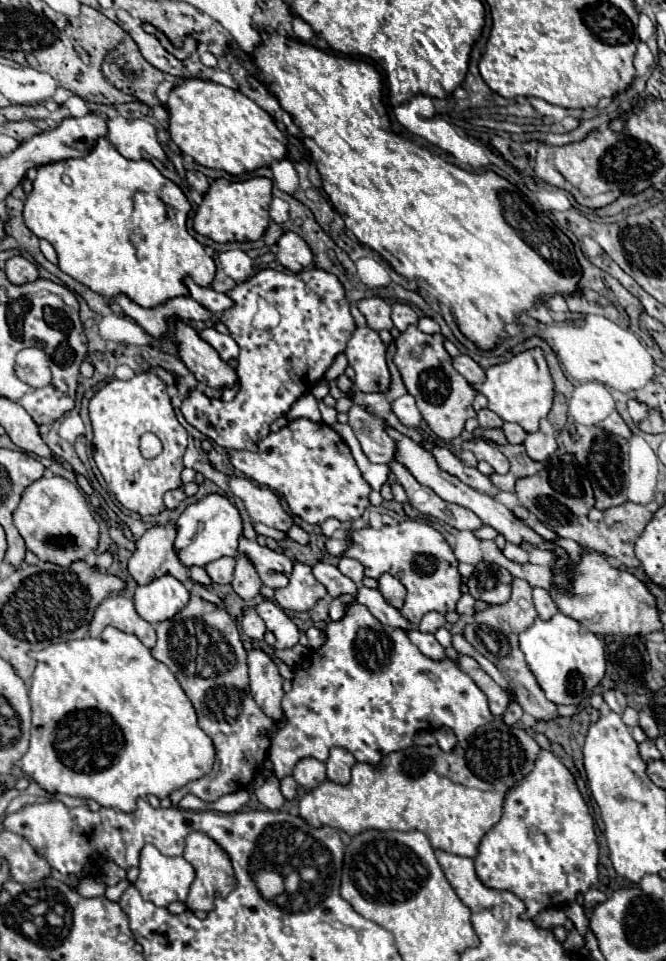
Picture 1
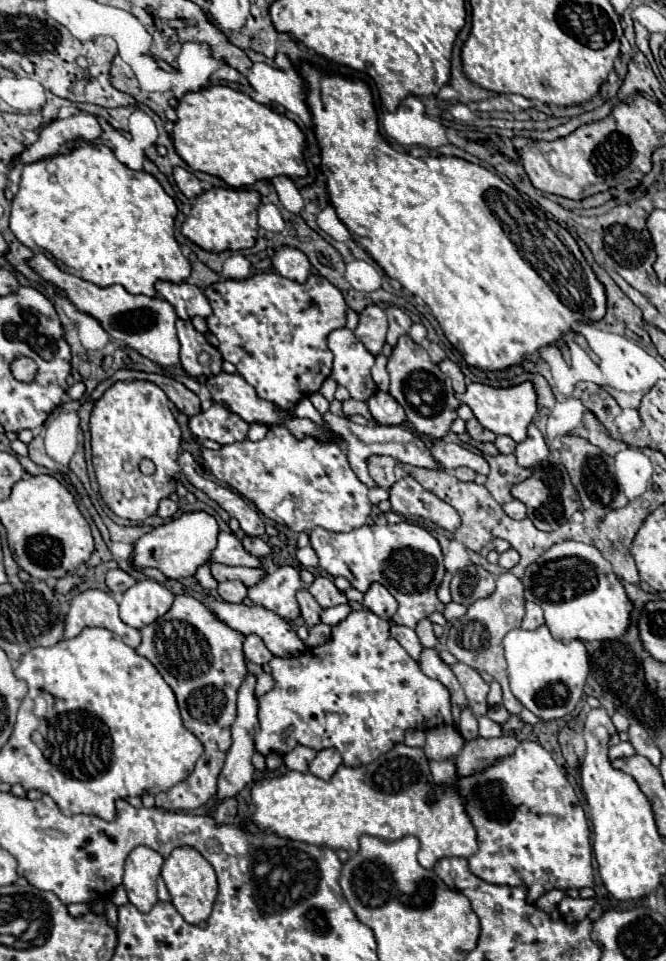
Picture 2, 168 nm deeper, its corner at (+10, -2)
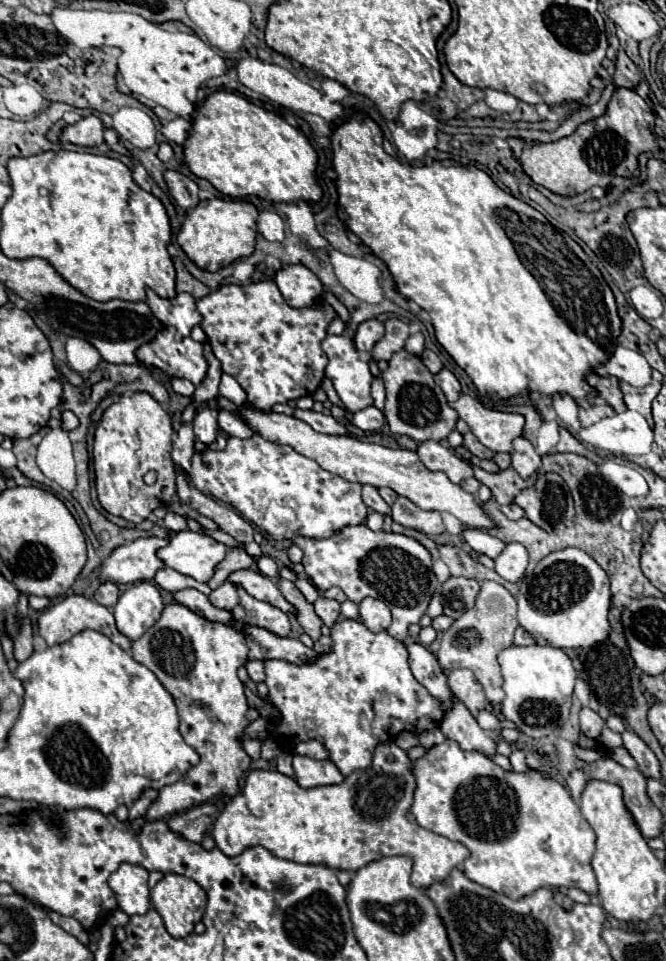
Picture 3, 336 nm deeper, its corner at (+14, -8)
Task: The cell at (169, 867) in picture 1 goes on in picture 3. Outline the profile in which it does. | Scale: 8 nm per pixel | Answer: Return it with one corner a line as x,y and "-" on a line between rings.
121,864
111,876
109,886
113,888
119,908
129,914
145,914
151,908
151,896
147,886
149,872
139,864

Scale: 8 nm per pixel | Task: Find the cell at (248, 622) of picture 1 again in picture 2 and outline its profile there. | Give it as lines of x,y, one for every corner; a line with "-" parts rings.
255,634
245,638
245,656
255,664
267,664
273,658
273,654
265,648
261,638
257,638

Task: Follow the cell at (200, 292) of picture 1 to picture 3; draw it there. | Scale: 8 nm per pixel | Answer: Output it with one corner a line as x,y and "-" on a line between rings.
149,288
145,302
163,324
175,326
181,336
189,336
191,328
201,324
201,314
197,312
195,298
191,294
181,292
173,298
161,298

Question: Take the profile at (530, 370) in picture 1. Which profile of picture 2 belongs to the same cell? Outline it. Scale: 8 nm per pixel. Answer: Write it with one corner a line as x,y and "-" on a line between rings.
525,382
513,388
491,388
491,386
483,386
483,384
469,384
467,392
457,396
463,404
467,404
475,418
479,420
479,424
487,430
491,430
497,436
509,436
515,442
523,442
527,438
527,426
533,418
533,414
537,412
537,394
535,388

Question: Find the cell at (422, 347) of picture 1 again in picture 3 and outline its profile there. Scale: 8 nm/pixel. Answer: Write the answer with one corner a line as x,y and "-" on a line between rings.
405,348
395,352
389,360
389,368
383,372
383,382
387,390
385,398
385,418
393,434
405,434
417,442
443,440
455,430
457,412
449,406
443,390
435,384
433,374
425,368
419,356
409,354

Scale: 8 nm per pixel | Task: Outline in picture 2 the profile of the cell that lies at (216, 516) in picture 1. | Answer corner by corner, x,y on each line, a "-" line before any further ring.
187,512
181,514
167,524
161,524
153,528
149,534
141,536
133,544
133,560
131,566
141,570
141,568
159,568
167,578
171,580
181,580
185,576
193,576
199,566
203,566
213,552
217,544
217,522
213,516
205,512

